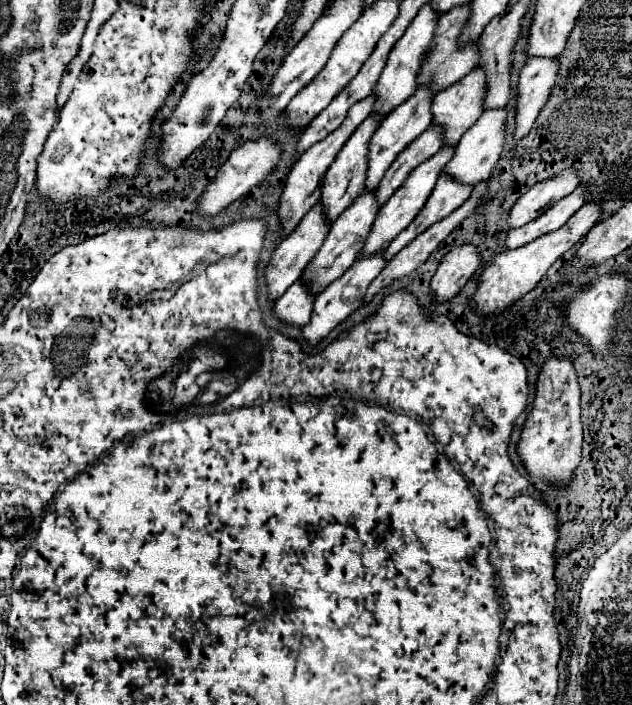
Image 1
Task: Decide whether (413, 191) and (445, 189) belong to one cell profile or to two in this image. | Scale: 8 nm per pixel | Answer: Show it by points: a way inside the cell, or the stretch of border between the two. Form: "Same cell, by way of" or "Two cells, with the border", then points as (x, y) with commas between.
Two cells, with the border (386, 248), (419, 214), (423, 205), (431, 196), (440, 174), (444, 172)

